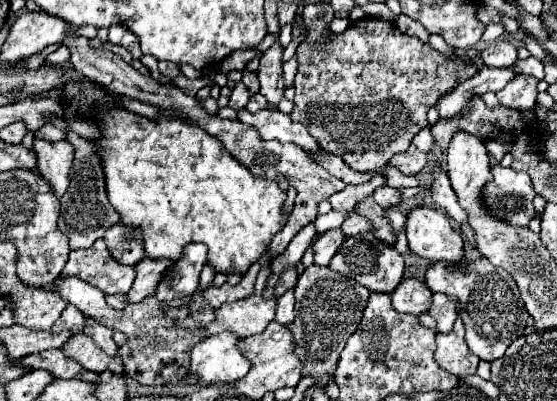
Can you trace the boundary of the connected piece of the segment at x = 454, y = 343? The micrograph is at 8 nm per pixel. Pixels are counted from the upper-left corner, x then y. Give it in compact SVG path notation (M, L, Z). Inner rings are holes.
M458 319L454 323L454 329L452 333L448 335L438 335L436 337L436 363L440 367L444 367L446 371L458 375L458 377L466 377L466 375L474 375L476 373L476 367L478 367L478 357L470 353L466 341L464 341L464 325L462 321Z

